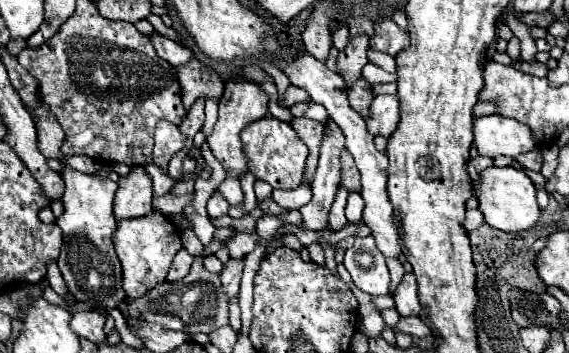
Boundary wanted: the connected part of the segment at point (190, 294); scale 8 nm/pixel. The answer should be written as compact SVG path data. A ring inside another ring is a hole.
M197 257L197 267L191 269L191 273L175 283L161 283L155 289L151 289L147 295L129 301L129 317L133 321L133 329L131 333L137 331L137 323L139 321L149 321L149 323L159 323L165 329L173 329L173 331L185 331L189 335L197 335L197 333L211 333L213 329L225 327L229 325L229 309L227 309L227 295L223 293L221 287L221 279L219 275L213 275L209 271L203 269L203 259ZM193 273L197 275L193 279ZM181 301L189 301L189 311L183 309ZM153 303L161 303L161 305L153 305Z

